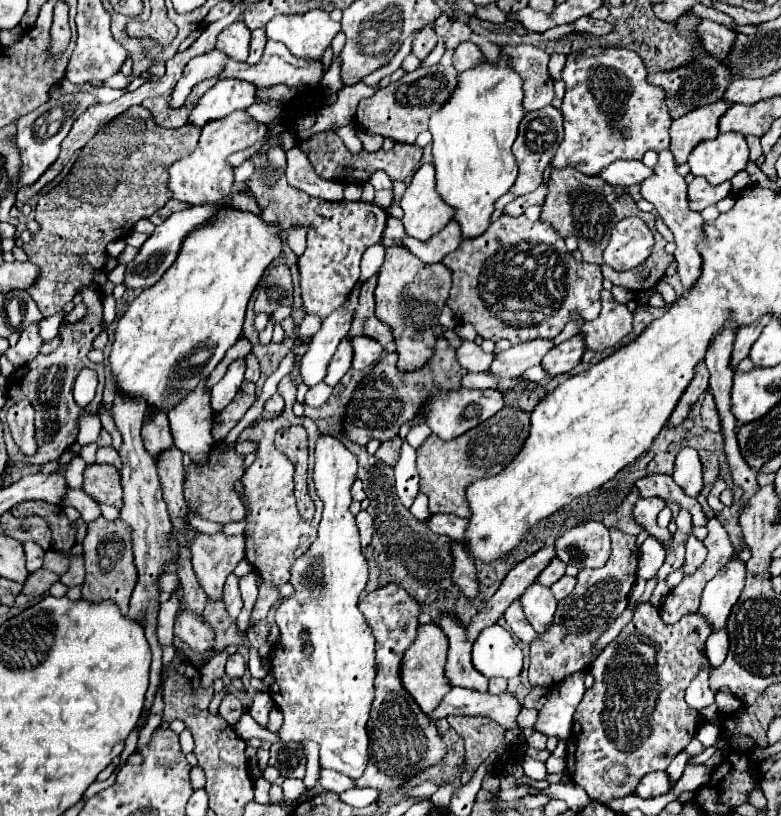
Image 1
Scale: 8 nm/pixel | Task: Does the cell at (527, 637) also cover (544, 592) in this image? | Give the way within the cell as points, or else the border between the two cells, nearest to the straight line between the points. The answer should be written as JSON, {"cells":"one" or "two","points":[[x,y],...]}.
{"cells":"two","points":[[519,600],[523,609],[524,617],[526,617],[526,619],[529,621],[529,624],[532,625],[532,627],[540,634]]}

